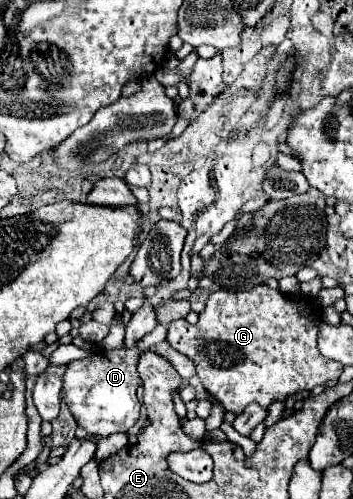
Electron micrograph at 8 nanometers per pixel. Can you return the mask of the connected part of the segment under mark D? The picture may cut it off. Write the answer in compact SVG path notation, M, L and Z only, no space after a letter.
M157 325L153 329L153 333L147 333L133 347L123 345L119 349L93 353L85 359L67 363L67 369L63 375L61 397L67 403L69 411L73 413L77 425L81 425L87 433L91 433L95 437L107 437L107 435L113 435L119 431L125 433L137 423L139 409L141 409L141 403L137 399L137 387L139 387L137 361L139 361L141 353L145 353L145 351L153 351L153 353L159 353L161 357L165 357L169 363L175 365L177 373L185 379L195 375L193 361L189 361L189 357L183 357L181 353L177 353L167 343L165 335L167 335L167 329L163 325Z

